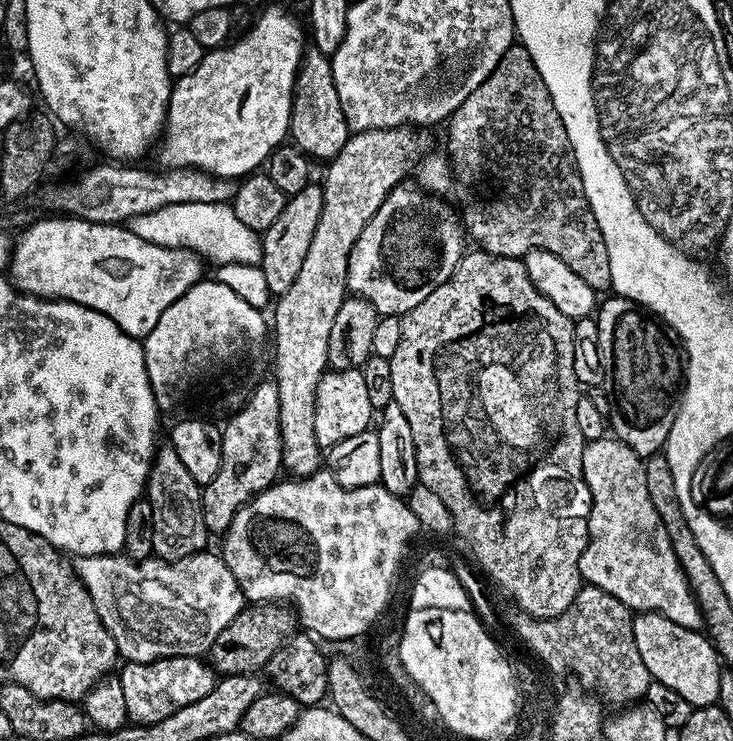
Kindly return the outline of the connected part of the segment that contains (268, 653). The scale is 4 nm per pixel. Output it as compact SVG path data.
M256 602L245 606L218 634L210 649L210 664L224 676L247 676L261 671L270 662L274 650L282 646L297 631L298 620L291 607L280 602Z

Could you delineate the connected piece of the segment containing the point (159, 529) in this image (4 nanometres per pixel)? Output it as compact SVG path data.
M164 442L157 447L148 470L146 499L153 506L153 550L159 559L169 562L203 552L209 547L210 533L204 521L204 494L202 486L182 466L178 450Z

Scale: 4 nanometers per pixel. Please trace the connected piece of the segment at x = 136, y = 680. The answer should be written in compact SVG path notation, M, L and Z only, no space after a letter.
M167 656L145 664L128 662L123 666L125 668L121 667L118 675L122 682L122 695L126 698L128 718L133 724L153 724L162 722L162 718L170 718L174 710L182 710L182 706L190 706L190 702L198 702L198 698L206 698L206 694L210 694L218 679L217 673L199 656Z

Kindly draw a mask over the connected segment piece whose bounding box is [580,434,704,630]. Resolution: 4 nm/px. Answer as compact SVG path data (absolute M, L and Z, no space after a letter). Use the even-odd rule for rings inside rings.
M606 434L585 443L582 470L584 481L592 495L592 509L588 515L588 545L580 559L581 577L591 587L606 590L606 594L614 594L614 598L629 605L633 613L657 612L670 618L670 622L678 622L678 626L703 629L704 616L694 598L692 587L688 585L678 554L670 544L670 534L666 532L658 510L654 510L654 502L650 502L650 490L644 485L646 470L641 453L631 448L623 439L615 440L612 434Z

